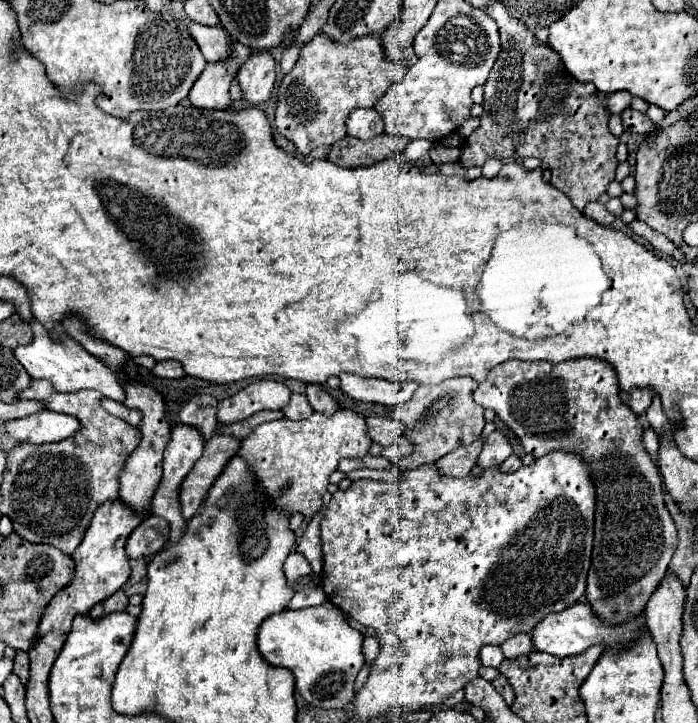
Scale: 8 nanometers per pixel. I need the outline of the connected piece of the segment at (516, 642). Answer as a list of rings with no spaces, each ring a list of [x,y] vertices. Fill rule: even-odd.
[[[520,632],[520,634],[512,636],[512,638],[508,638],[500,648],[502,648],[502,652],[504,652],[504,656],[508,660],[516,660],[520,656],[528,656],[534,650],[534,644],[532,644],[532,636],[530,634]]]

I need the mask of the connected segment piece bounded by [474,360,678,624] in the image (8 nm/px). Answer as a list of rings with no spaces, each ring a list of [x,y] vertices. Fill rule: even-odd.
[[[506,360],[492,368],[484,384],[476,388],[474,400],[482,408],[494,410],[520,438],[524,450],[534,458],[542,458],[554,450],[574,452],[584,458],[596,490],[594,550],[592,566],[588,572],[586,598],[596,616],[600,614],[604,620],[612,620],[612,624],[642,612],[652,592],[664,578],[664,572],[676,550],[678,536],[664,504],[660,472],[642,448],[644,430],[630,408],[620,402],[616,392],[616,376],[612,376],[608,364],[604,364],[604,360],[568,360],[568,364]]]

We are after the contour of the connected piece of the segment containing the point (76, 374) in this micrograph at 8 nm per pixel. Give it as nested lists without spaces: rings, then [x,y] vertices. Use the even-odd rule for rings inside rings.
[[[32,318],[28,324],[32,328],[32,342],[28,346],[16,348],[14,356],[32,378],[48,380],[56,392],[78,392],[82,388],[90,388],[90,390],[98,390],[102,396],[106,396],[110,400],[124,402],[124,390],[116,382],[114,374],[100,360],[96,360],[92,354],[88,354],[80,344],[70,340],[70,336],[64,330],[56,332],[58,340],[52,340],[50,330],[46,326],[42,326],[38,320]]]

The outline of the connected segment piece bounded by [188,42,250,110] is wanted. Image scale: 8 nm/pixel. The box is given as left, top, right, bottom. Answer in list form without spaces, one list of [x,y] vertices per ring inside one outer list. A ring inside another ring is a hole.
[[[234,42],[234,52],[236,64],[206,64],[204,72],[200,74],[200,78],[188,94],[188,100],[194,108],[226,110],[228,104],[232,104],[228,88],[236,74],[236,68],[240,68],[240,64],[248,60],[250,48],[244,48],[242,44]]]

